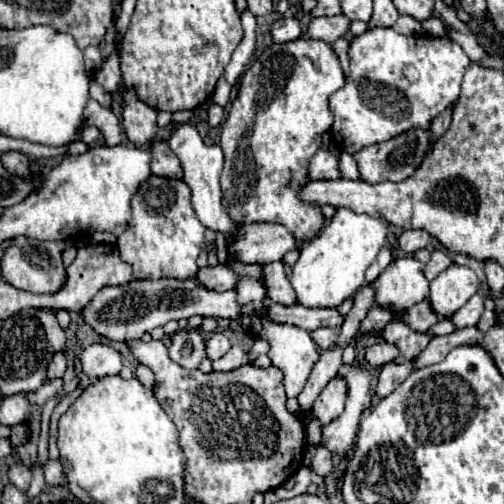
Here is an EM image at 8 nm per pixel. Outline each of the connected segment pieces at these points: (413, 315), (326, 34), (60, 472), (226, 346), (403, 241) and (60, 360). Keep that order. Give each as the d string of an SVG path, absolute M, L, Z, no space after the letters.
M424 299L418 305L414 305L414 307L408 309L408 323L412 323L412 327L416 327L416 331L424 331L426 333L432 325L436 325L436 323L440 323L444 319L448 319L448 317L438 315L432 309L432 305L430 305L428 299Z
M346 15L336 17L316 17L308 25L308 35L312 39L324 39L326 43L334 43L338 37L344 37L350 31L350 19Z
M48 459L42 467L44 471L44 479L46 479L46 485L50 487L58 487L64 483L64 469L62 469L62 463L60 461L52 461Z
M212 333L212 337L206 343L206 351L208 351L208 359L216 361L220 357L224 357L230 351L230 341L226 335L222 333Z
M402 231L400 233L400 249L406 251L408 255L416 253L418 249L426 247L430 241L430 235L426 231Z
M58 351L48 365L48 377L62 377L66 371L66 361L68 361L68 355L64 351Z

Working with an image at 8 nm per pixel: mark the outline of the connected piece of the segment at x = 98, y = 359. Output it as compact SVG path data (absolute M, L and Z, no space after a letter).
M96 343L86 347L80 355L80 363L82 363L82 371L88 377L118 375L122 369L120 353L107 343Z

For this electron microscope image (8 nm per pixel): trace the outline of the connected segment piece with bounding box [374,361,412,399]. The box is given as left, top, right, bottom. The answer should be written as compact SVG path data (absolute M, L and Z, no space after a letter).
M412 361L402 363L402 365L394 365L394 363L386 363L378 375L378 383L374 387L374 393L382 399L386 395L390 395L408 375L412 373Z

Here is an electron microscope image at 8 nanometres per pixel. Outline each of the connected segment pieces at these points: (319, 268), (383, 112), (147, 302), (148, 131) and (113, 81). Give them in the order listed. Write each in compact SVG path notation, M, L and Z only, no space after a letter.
M336 209L334 217L324 225L324 229L300 249L300 259L296 261L290 277L290 283L298 295L298 303L304 307L338 307L342 301L350 299L366 283L364 271L386 245L386 235L388 223L384 217L348 217L348 209Z
M390 27L368 29L364 35L350 41L350 75L346 79L346 85L330 99L334 113L334 125L330 129L332 137L338 141L342 151L356 153L368 145L384 143L404 131L430 127L434 117L438 117L444 109L452 107L458 101L462 75L468 65L470 59L462 51L462 47L446 37L406 37Z
M138 279L120 287L106 287L104 291L98 291L96 297L82 309L84 323L110 341L140 339L144 333L150 333L154 327L166 325L170 319L178 321L182 317L188 319L192 315L214 317L214 319L240 319L242 311L234 291L218 293L200 287L194 279L186 279L186 281Z
M124 91L122 95L124 131L136 147L146 147L156 139L156 133L158 133L156 113L158 111L142 103L134 91Z
M114 49L110 53L110 57L104 61L102 69L96 75L96 81L110 93L114 93L122 81L122 73L120 73L120 61L118 61L118 51Z

